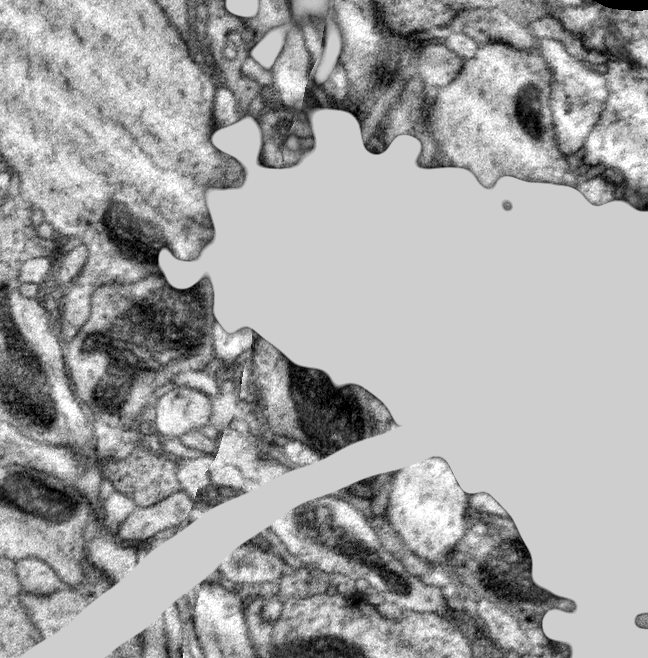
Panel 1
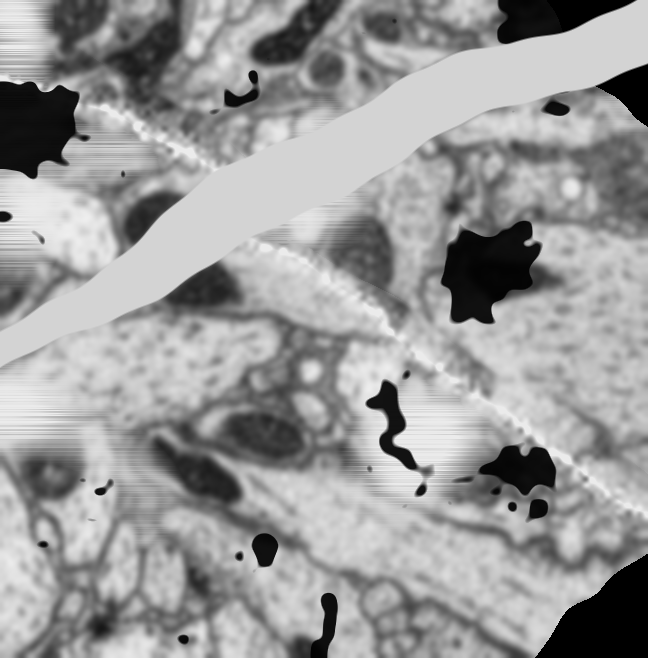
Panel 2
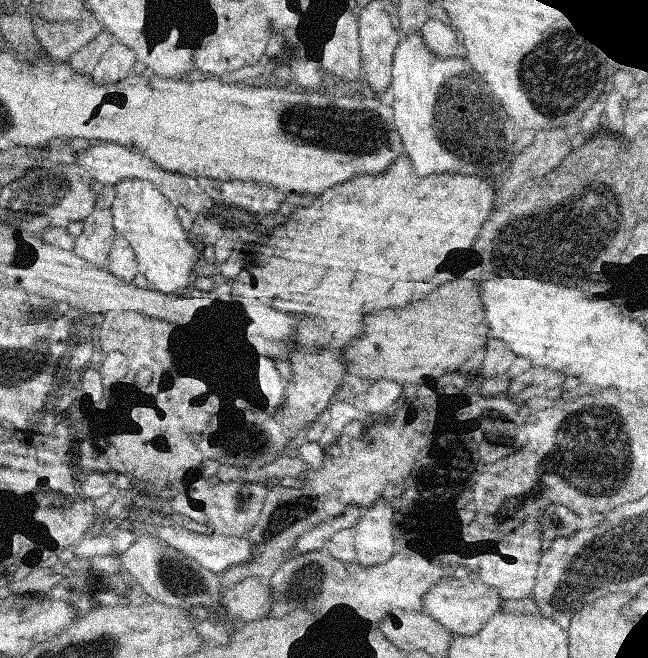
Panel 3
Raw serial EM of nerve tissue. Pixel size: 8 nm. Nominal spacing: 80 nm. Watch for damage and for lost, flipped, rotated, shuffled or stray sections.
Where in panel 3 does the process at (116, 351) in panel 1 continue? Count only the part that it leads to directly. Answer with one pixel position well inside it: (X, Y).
(148, 432)

